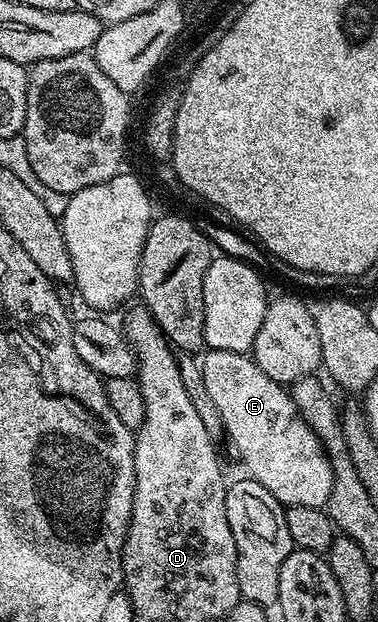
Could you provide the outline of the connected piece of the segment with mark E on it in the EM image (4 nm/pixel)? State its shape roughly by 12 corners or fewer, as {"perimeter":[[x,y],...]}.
{"perimeter":[[244,352],[201,357],[247,473],[325,509],[334,471],[289,391]]}

